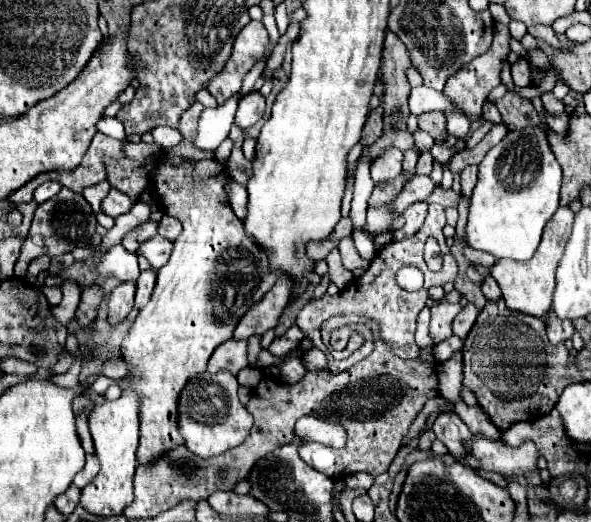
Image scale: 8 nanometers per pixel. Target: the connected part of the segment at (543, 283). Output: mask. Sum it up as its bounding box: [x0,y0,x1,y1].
[490,208,574,318]

